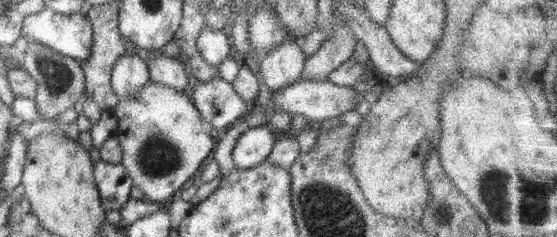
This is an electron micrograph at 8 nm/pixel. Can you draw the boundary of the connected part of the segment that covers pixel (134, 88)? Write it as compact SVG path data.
M125 54L121 58L117 58L113 70L111 70L111 84L115 94L121 98L137 98L139 90L150 80L149 69L144 60L141 60L137 54Z

